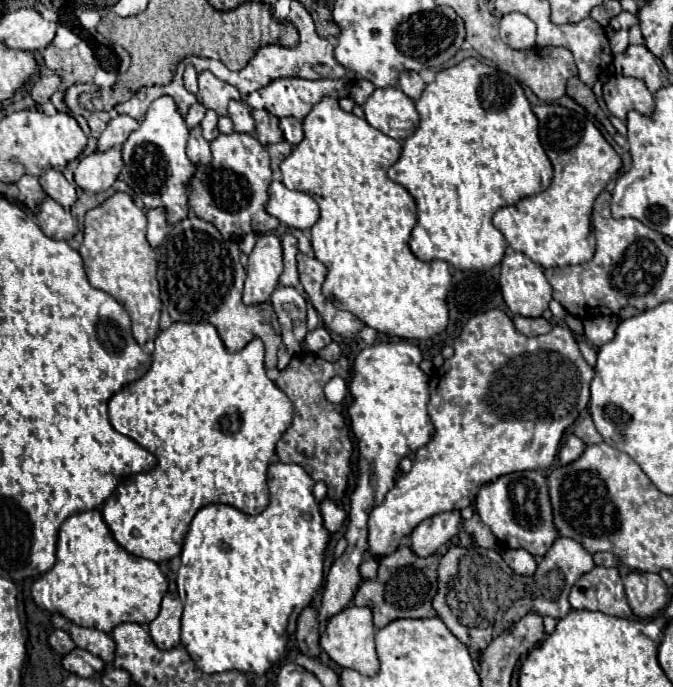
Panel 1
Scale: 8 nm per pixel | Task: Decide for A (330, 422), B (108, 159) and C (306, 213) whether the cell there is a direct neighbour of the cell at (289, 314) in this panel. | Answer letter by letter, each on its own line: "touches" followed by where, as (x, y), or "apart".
A: touches (290, 360)
B: apart
C: apart

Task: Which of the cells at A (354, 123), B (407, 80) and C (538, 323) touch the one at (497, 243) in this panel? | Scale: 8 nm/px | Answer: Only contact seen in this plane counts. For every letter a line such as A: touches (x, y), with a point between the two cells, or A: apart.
A: touches (416, 212)
B: touches (421, 93)
C: apart

